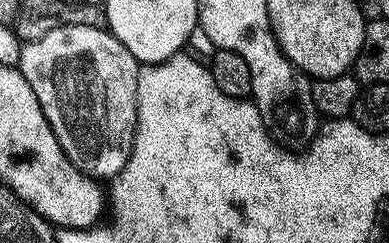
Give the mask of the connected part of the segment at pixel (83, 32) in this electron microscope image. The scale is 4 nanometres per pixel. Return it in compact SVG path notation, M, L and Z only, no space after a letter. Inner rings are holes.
M67 24L49 29L37 41L24 43L19 50L17 68L24 78L31 76L29 86L39 99L43 116L49 122L61 150L71 159L71 165L92 178L114 178L131 156L127 140L135 141L135 129L131 124L137 126L137 86L141 76L138 71L135 73L137 64L130 53L102 27ZM115 124L123 124L127 132L119 136L119 132L115 132Z

